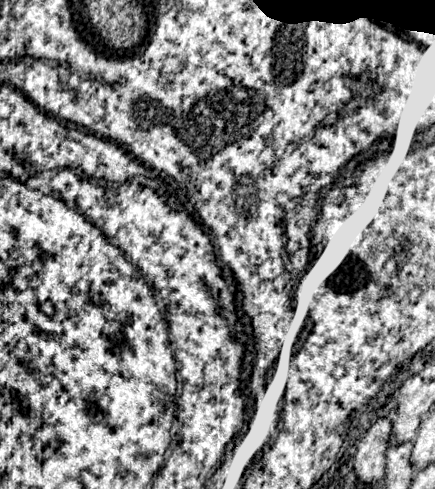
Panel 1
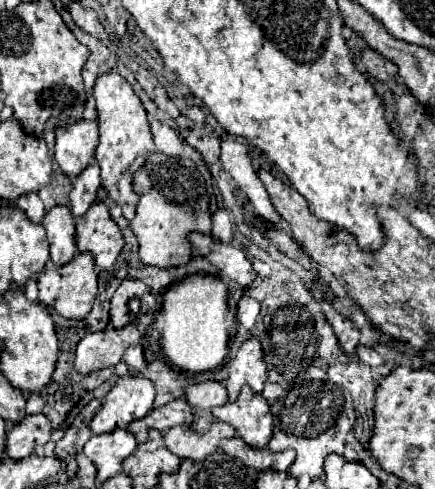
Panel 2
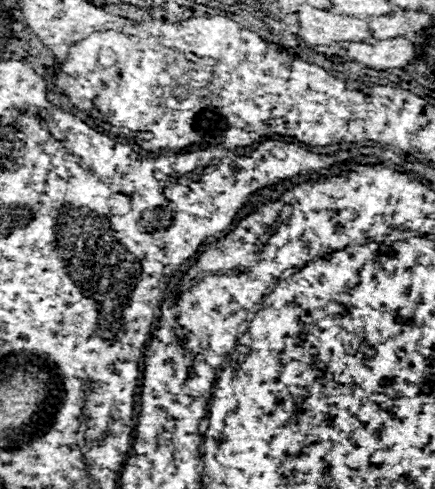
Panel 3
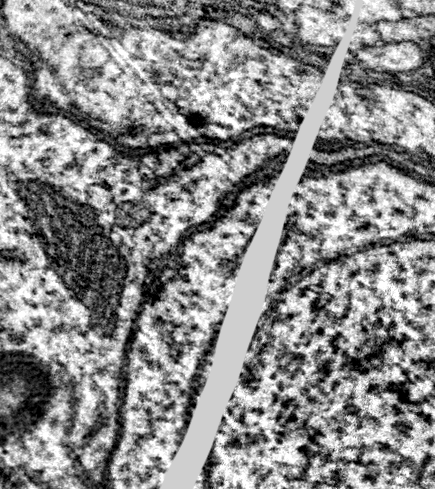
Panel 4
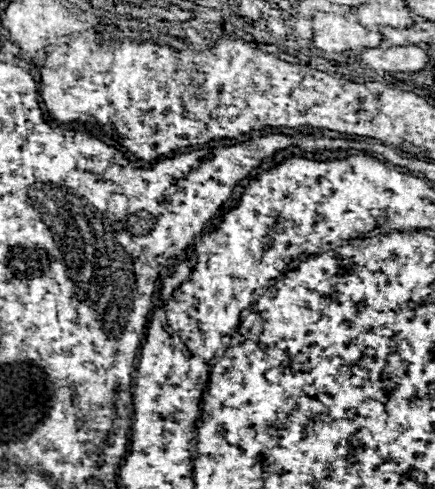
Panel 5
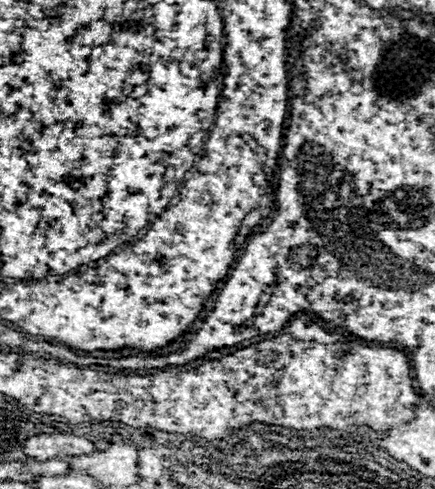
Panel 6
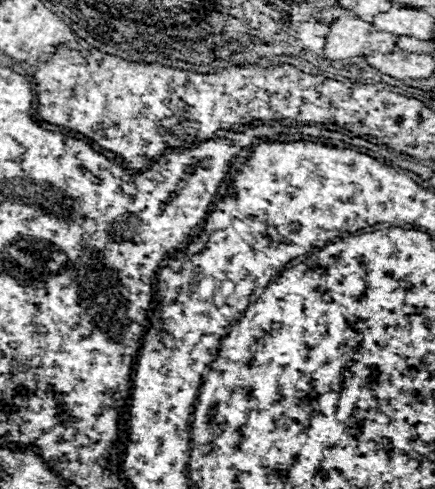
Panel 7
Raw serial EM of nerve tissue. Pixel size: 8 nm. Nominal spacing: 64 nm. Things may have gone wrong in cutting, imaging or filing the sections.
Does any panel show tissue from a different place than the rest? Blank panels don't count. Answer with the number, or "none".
2

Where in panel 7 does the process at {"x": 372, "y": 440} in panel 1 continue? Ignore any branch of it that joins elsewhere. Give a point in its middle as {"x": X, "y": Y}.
{"x": 401, "y": 66}

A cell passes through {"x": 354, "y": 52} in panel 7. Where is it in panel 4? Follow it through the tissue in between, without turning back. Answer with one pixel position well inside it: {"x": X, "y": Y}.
{"x": 319, "y": 29}

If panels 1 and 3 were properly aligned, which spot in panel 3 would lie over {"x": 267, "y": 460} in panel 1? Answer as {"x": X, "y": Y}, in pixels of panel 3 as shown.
{"x": 412, "y": 150}

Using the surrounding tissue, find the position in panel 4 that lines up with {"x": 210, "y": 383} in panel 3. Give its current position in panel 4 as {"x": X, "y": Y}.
{"x": 196, "y": 378}

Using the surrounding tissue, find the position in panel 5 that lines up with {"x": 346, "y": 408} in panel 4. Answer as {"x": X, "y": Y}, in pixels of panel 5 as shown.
{"x": 337, "y": 404}

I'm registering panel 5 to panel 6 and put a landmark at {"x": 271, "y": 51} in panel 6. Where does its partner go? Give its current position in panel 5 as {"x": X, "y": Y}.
{"x": 144, "y": 431}

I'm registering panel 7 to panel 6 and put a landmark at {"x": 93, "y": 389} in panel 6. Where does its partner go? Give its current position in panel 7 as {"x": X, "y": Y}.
{"x": 356, "y": 114}

